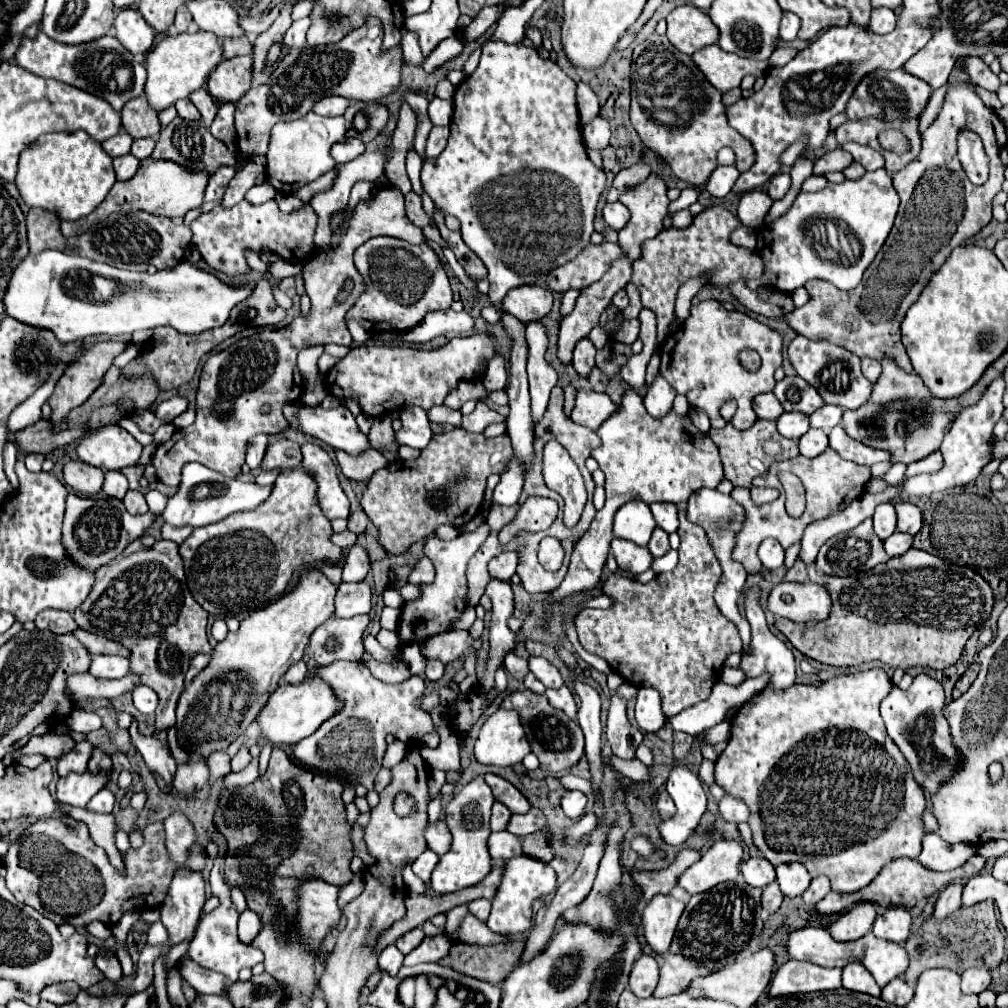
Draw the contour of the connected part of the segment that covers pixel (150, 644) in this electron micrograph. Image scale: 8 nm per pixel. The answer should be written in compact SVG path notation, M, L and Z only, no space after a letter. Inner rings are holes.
M136 539L120 557L96 571L94 587L88 599L74 611L74 621L80 629L98 633L130 649L130 671L138 673L140 683L160 695L154 723L156 731L172 727L176 723L174 709L184 689L190 659L198 653L212 653L206 635L208 613L192 599L186 587L178 545L160 539L152 547L144 547ZM164 621L172 623L162 627Z

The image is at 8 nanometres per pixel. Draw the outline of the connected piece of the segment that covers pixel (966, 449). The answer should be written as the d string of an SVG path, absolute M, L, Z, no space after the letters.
M998 377L988 389L986 393L982 395L982 399L964 409L956 421L952 423L950 431L946 433L944 441L942 441L942 455L944 455L944 467L942 471L938 473L932 473L932 475L916 475L916 477L908 477L904 479L902 483L898 485L888 485L882 477L874 477L870 479L868 483L868 491L870 493L880 493L884 489L890 489L890 487L896 487L898 489L898 495L914 495L914 497L928 497L932 493L938 493L938 491L946 491L946 489L952 489L952 487L958 487L958 485L966 485L970 481L974 481L980 473L980 469L990 461L990 455L988 455L988 441L990 441L990 435L992 435L992 429L996 425L996 421L1002 417L1002 411L1004 411L1004 405L1002 405L1002 395L1004 395L1004 379Z

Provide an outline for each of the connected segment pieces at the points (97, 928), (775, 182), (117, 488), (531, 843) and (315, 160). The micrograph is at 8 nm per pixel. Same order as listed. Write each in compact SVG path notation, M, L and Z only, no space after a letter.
M90 923L90 925L88 925L88 931L90 931L96 939L100 939L100 941L106 941L106 939L112 937L112 929L110 929L110 927L104 927L102 923Z
M778 173L770 179L770 185L768 185L768 195L772 199L782 199L786 195L786 191L790 189L790 175L788 173Z
M106 471L106 479L104 479L102 491L108 497L122 499L126 495L126 491L128 491L128 479L120 471Z
M544 831L544 837L546 837L546 843L542 843L542 839L536 839L534 835L530 837L522 837L522 847L524 847L524 855L530 855L534 859L540 859L544 863L548 863L552 859L552 845L548 843L548 837L550 833Z
M308 113L296 121L288 123L278 123L272 129L270 137L270 147L266 153L268 159L268 181L276 191L290 193L296 191L298 187L318 179L320 175L328 173L336 161L330 157L330 147L346 137L344 129L344 117L322 117L316 113Z

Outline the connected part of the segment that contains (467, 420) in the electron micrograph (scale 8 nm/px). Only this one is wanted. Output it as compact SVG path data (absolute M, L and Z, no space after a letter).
M478 401L476 403L476 409L470 415L464 415L462 417L462 427L466 431L470 431L470 433L482 433L488 425L502 423L502 421L504 421L504 415L500 415L494 409L490 409L486 403Z

